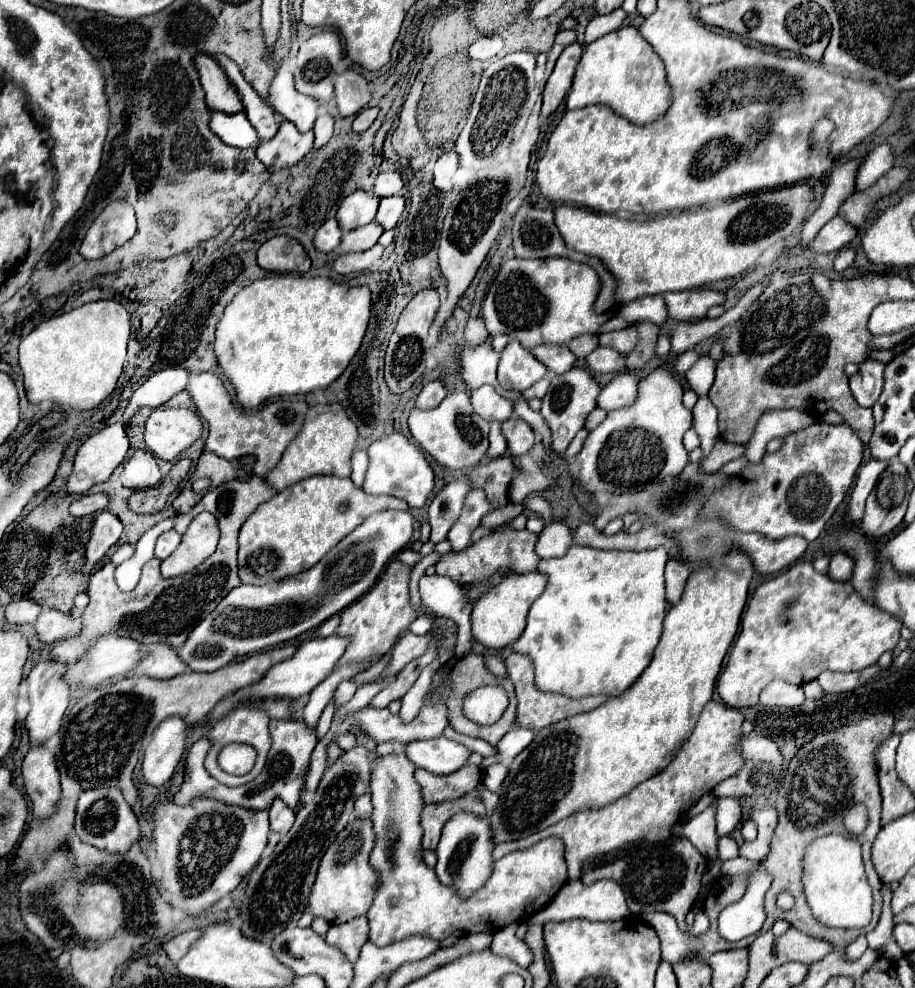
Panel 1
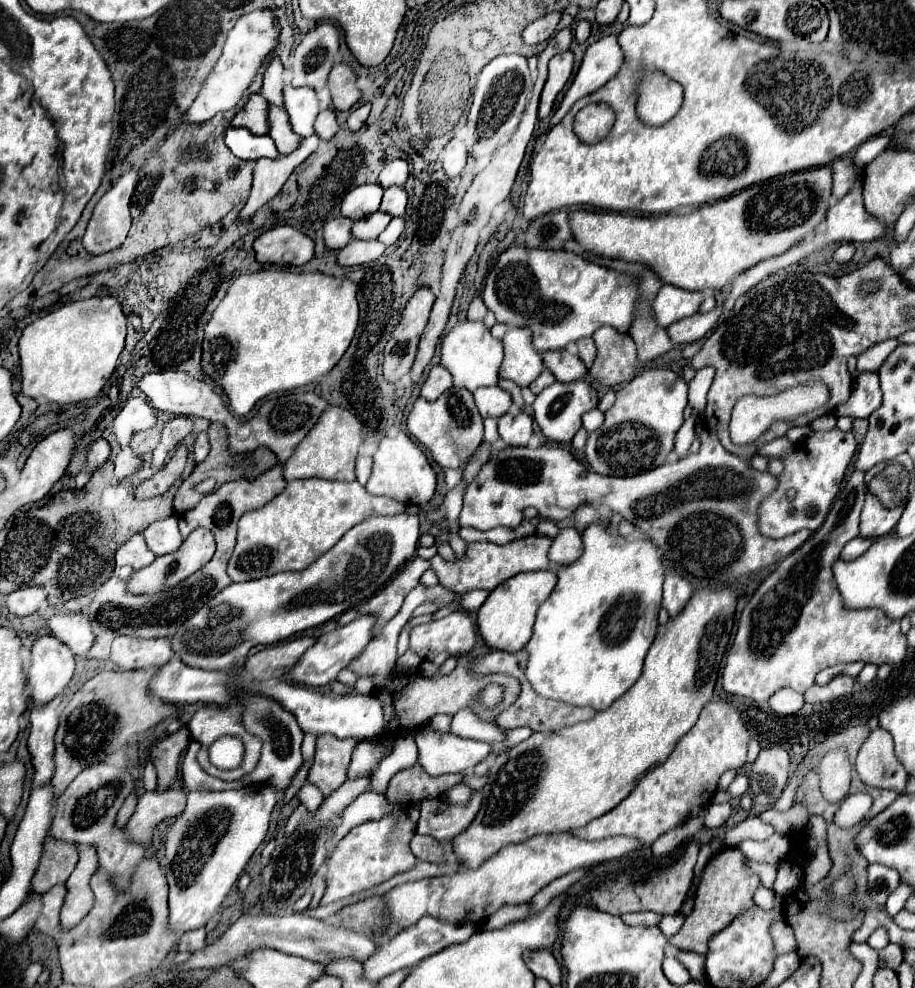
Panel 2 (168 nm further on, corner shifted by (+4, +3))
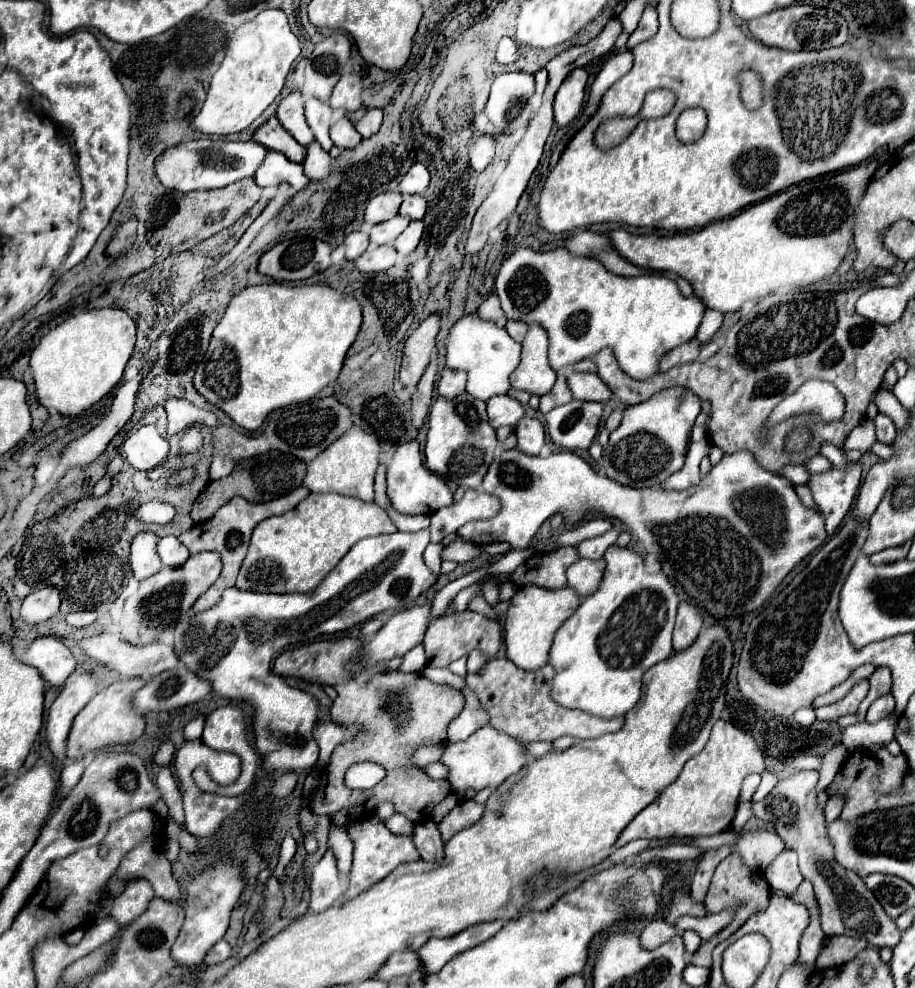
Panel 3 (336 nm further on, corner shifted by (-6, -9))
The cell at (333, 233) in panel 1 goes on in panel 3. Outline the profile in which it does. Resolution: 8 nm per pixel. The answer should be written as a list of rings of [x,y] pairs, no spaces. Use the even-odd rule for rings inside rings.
[[[363,230],[351,232],[351,234],[345,238],[343,246],[345,246],[345,258],[347,258],[347,260],[357,260],[357,258],[363,254],[363,250],[369,246],[369,234],[363,232]]]

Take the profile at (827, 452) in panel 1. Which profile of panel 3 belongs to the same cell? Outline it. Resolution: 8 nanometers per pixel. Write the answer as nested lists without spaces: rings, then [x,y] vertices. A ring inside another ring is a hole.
[[[849,462],[847,470],[831,468],[823,474],[813,474],[809,488],[827,520],[827,534],[835,534],[845,514],[851,510],[855,494],[861,484],[861,462]]]

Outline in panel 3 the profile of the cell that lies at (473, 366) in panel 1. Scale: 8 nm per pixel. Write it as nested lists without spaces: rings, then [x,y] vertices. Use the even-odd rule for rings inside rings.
[[[471,312],[471,314],[463,314],[449,330],[449,336],[447,336],[447,366],[453,368],[453,370],[465,370],[469,374],[467,378],[467,392],[475,398],[481,398],[481,400],[489,400],[491,396],[497,396],[497,394],[507,394],[509,390],[509,374],[517,368],[519,364],[519,354],[521,354],[521,344],[515,342],[505,328],[499,328],[495,326],[493,322],[485,322],[479,318],[477,312]]]

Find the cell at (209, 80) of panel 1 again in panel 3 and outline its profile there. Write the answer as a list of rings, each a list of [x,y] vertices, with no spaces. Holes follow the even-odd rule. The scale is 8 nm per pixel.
[[[269,118],[253,136],[253,140],[261,142],[269,150],[285,154],[291,162],[303,162],[305,160],[305,148],[279,124],[277,118]]]

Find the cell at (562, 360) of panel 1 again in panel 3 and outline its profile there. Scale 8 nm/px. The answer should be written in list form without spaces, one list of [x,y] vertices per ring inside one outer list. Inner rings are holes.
[[[569,372],[567,376],[569,388],[573,392],[573,398],[577,400],[595,400],[595,402],[609,402],[611,390],[605,386],[605,382],[597,374],[589,372]]]

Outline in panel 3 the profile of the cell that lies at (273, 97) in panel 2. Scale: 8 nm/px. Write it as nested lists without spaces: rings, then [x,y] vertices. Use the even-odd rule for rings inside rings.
[[[291,92],[285,100],[281,100],[279,110],[277,110],[277,118],[281,122],[281,126],[301,144],[307,146],[309,142],[313,142],[313,132],[309,130],[309,124],[305,120],[305,98],[301,96],[301,92]]]

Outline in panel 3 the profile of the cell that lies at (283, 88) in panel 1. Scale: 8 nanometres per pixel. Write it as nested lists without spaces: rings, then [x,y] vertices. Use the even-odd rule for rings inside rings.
[[[311,98],[305,102],[305,116],[307,116],[307,124],[315,134],[315,140],[321,144],[323,150],[331,150],[333,148],[333,140],[329,138],[329,124],[331,124],[331,114],[333,110],[329,108],[329,104]]]

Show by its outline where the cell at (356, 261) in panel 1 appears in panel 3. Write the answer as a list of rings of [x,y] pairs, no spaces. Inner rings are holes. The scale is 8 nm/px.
[[[389,244],[371,246],[369,250],[365,250],[363,256],[355,260],[355,266],[361,272],[381,272],[381,270],[389,270],[395,264],[395,256],[397,252]]]

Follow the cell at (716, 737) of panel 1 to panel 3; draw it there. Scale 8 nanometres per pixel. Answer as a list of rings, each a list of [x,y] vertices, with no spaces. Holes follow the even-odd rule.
[[[719,720],[713,726],[711,738],[707,746],[701,750],[701,754],[691,758],[683,766],[679,778],[673,784],[669,784],[657,796],[655,802],[651,802],[629,822],[629,826],[615,842],[615,848],[621,848],[637,838],[667,838],[667,836],[697,838],[727,830],[737,810],[741,782],[745,780],[745,776],[763,770],[765,770],[763,752],[759,750],[753,736],[735,728],[731,722]]]

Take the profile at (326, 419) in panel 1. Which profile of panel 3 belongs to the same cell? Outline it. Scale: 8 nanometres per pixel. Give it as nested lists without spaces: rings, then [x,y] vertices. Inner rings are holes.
[[[353,426],[339,440],[335,440],[325,452],[321,452],[309,466],[305,476],[305,486],[311,492],[337,492],[343,496],[353,496],[371,502],[375,470],[379,466],[379,442],[371,434],[365,434],[359,426]]]

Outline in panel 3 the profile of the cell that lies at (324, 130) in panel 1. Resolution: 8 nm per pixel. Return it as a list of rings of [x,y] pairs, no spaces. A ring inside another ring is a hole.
[[[341,118],[341,120],[337,120],[335,124],[331,124],[331,140],[333,140],[335,146],[339,146],[339,148],[353,148],[353,146],[357,146],[363,138],[361,138],[361,134],[357,134],[355,126],[353,126],[347,118]]]

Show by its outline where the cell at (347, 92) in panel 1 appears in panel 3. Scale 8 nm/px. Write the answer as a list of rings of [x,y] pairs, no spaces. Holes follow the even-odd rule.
[[[343,74],[331,94],[331,108],[359,110],[361,108],[361,76]]]

